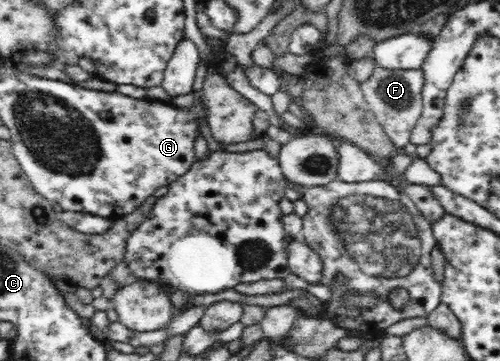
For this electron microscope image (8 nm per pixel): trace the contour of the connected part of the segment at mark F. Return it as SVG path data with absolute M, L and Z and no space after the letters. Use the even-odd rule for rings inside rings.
M375 64L372 75L366 81L359 83L365 107L374 113L378 124L383 127L396 148L402 149L409 142L411 133L421 117L423 110L422 73L422 68L388 69Z

